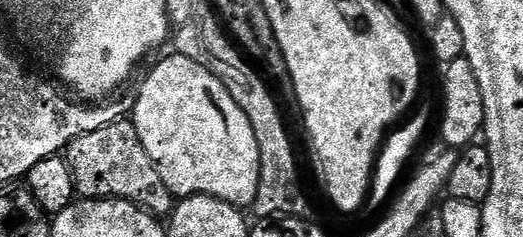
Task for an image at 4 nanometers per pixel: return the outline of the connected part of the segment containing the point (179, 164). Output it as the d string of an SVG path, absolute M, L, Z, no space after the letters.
M188 54L166 57L145 78L140 88L134 123L138 138L142 138L142 146L146 146L146 154L150 154L158 174L162 174L162 182L166 182L173 197L213 196L238 209L251 209L258 194L260 177L258 138L254 138L254 126L250 126L250 118L242 114L238 102L230 98L226 86L212 72L211 67Z

